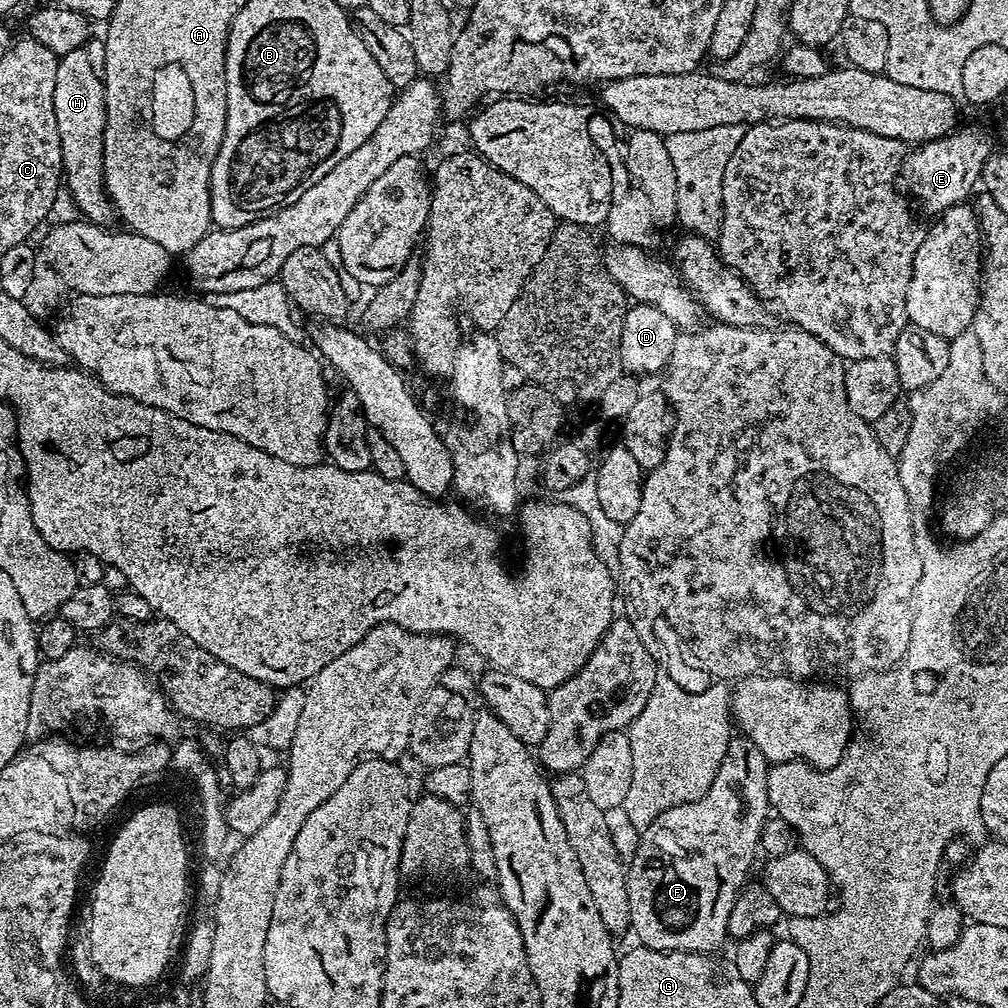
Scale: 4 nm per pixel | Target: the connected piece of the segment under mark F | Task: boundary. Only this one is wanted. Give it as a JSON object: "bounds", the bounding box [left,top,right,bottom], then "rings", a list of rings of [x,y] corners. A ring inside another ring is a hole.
{"bounds":[626,734,770,952],"rings":[[[743,734],[727,741],[724,757],[716,771],[714,782],[702,798],[682,806],[670,806],[650,826],[639,833],[640,845],[626,868],[629,890],[631,931],[641,945],[659,952],[717,951],[723,940],[729,939],[727,922],[734,908],[740,888],[749,879],[752,859],[758,855],[760,835],[765,820],[770,816],[768,802],[768,770],[770,761]]]}

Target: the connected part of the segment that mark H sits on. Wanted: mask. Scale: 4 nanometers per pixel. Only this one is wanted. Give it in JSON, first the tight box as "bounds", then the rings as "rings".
{"bounds":[54,48,114,225],"rings":[[[84,48],[60,56],[58,75],[54,77],[54,118],[58,122],[58,138],[62,146],[62,173],[66,192],[72,195],[83,219],[98,225],[114,216],[114,205],[104,187],[104,131],[108,107],[104,82],[98,64],[87,56]]]}

